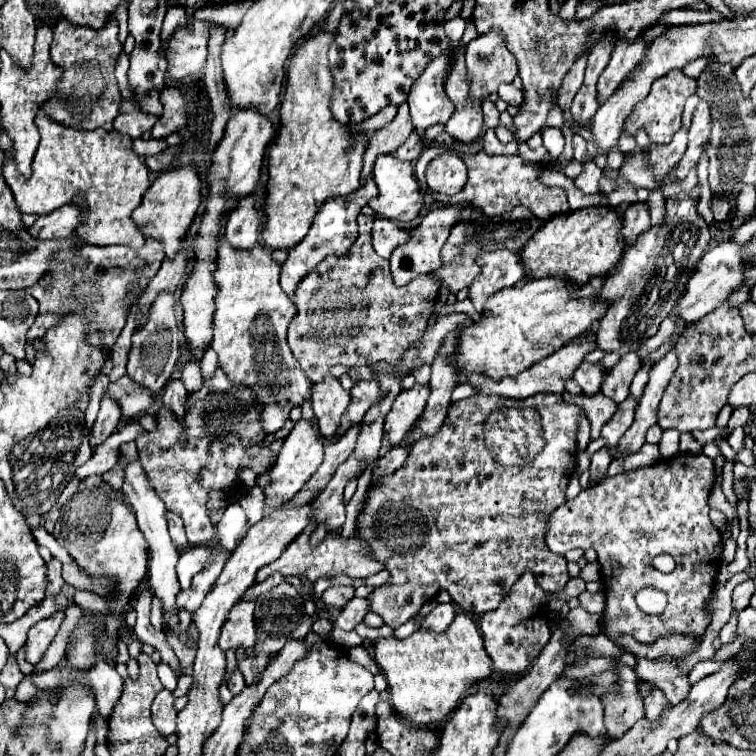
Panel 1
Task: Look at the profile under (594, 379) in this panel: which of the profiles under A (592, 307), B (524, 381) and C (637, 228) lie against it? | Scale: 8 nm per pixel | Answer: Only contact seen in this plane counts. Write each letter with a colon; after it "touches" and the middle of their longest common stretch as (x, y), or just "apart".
A: apart
B: touches (576, 369)
C: apart

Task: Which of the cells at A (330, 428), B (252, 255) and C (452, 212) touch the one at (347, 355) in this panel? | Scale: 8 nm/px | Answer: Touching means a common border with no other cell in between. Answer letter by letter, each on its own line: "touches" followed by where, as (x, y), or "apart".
A: touches (322, 379)
B: touches (290, 348)
C: touches (405, 283)

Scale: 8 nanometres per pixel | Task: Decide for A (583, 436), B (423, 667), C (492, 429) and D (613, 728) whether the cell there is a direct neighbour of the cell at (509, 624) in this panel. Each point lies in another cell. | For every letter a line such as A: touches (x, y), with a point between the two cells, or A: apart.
A: apart
B: touches (484, 646)
C: touches (512, 588)
D: apart

